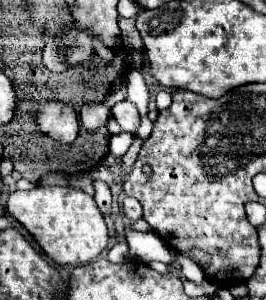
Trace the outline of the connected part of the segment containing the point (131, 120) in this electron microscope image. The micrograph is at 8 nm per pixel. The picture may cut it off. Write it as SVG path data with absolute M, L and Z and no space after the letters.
M117 103L113 107L113 117L121 125L121 129L127 133L135 133L141 125L141 115L133 103Z

